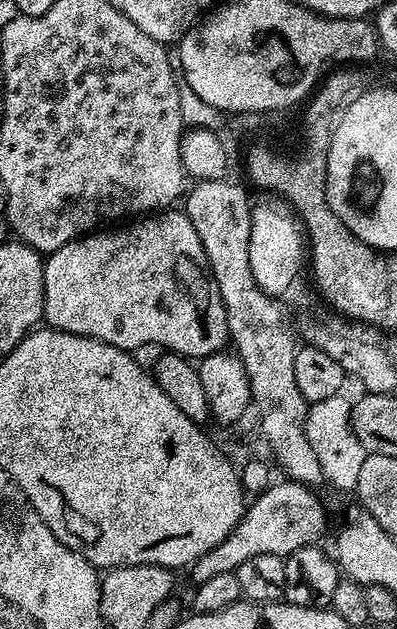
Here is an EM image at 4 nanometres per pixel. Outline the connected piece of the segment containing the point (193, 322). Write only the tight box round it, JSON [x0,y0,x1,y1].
[43,210,229,360]

